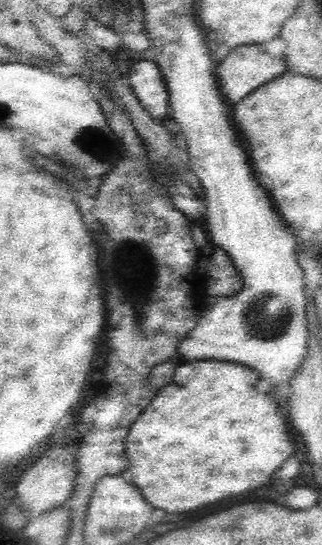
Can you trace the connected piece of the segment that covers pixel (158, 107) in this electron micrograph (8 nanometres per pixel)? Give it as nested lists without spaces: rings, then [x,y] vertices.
[[[140,61],[134,65],[128,77],[132,93],[140,99],[152,119],[164,119],[166,109],[170,107],[170,93],[166,81],[160,73],[160,67],[152,61]]]

